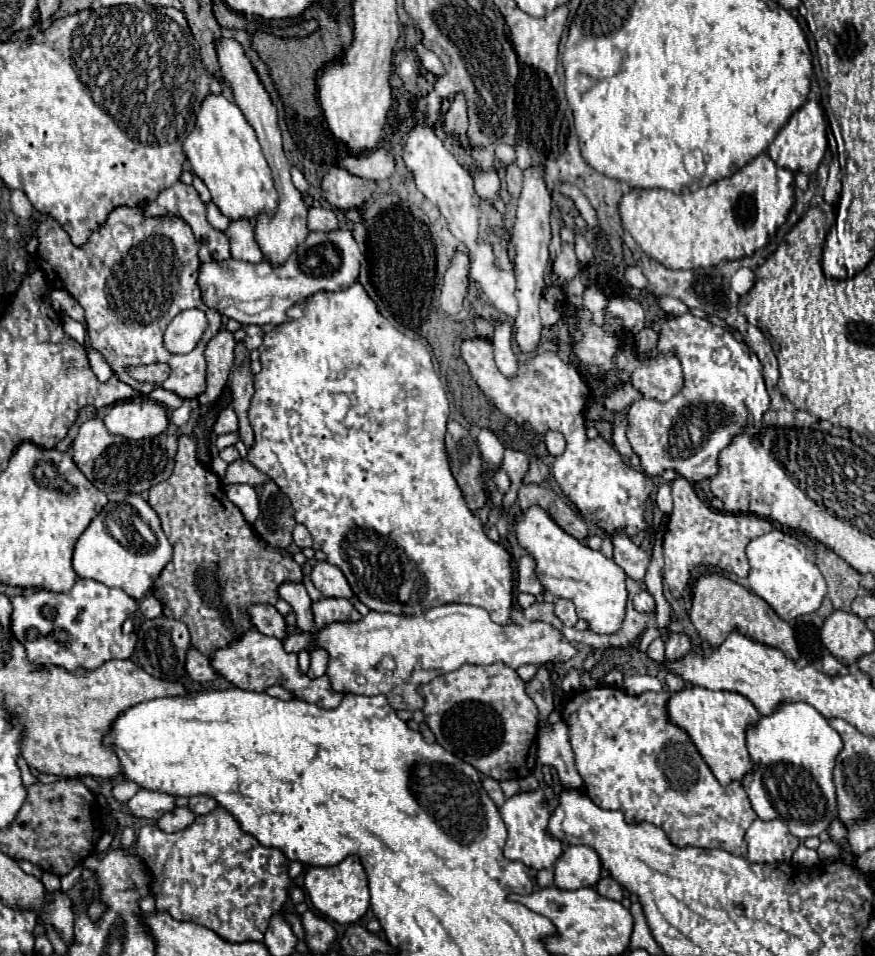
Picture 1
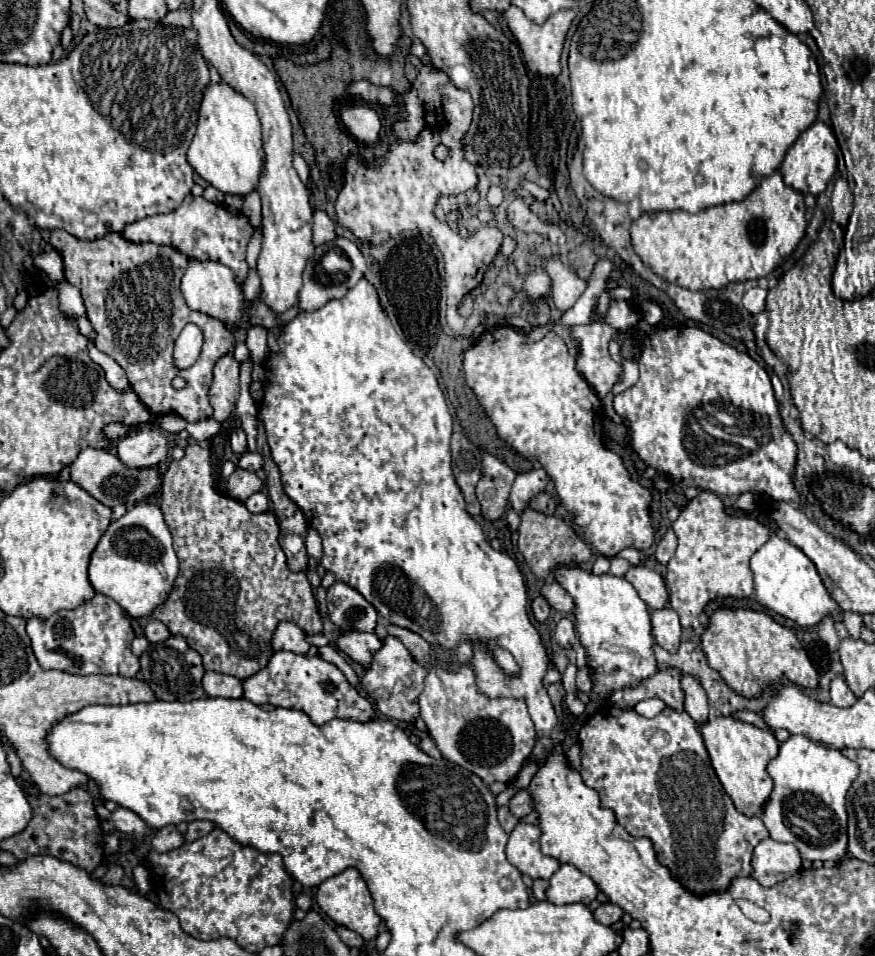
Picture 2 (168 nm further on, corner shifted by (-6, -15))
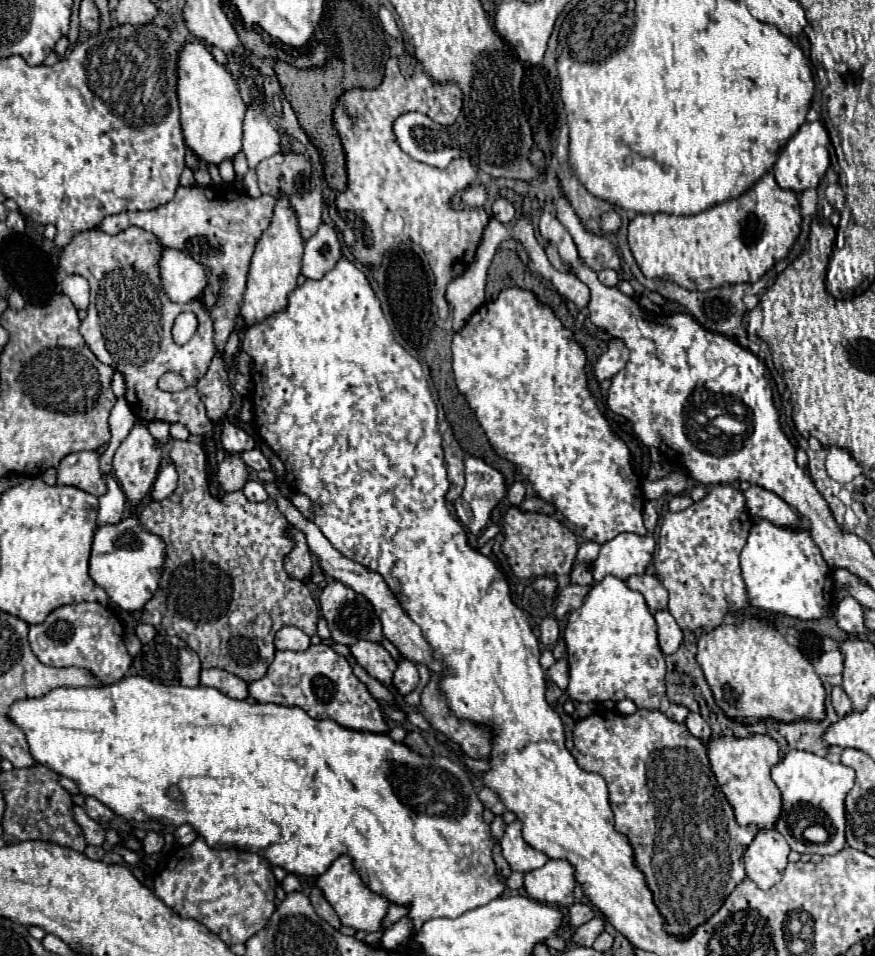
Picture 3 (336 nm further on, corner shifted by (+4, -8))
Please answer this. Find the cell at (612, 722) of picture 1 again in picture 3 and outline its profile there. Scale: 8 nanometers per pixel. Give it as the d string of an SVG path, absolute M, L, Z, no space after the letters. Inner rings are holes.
M638 709L628 717L616 711L590 715L576 723L572 735L572 755L578 765L586 771L600 773L608 785L616 829L628 837L634 849L634 863L644 873L654 903L662 913L666 933L672 937L690 937L698 925L704 925L724 905L726 897L746 877L742 855L758 829L754 825L740 827L736 823L734 811L710 769L706 747L686 729L686 725L670 721L664 713Z

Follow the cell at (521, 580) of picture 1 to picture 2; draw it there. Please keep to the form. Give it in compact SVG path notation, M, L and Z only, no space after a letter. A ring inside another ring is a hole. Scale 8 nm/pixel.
M546 582L546 584L542 586L540 594L546 598L546 602L550 604L550 608L554 608L554 610L558 610L558 612L568 614L568 612L572 612L572 608L574 608L572 598L566 594L566 590L564 590L558 582Z

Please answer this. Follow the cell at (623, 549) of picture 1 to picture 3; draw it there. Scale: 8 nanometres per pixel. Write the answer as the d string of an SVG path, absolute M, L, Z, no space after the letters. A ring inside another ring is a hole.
M648 573L634 575L634 577L630 577L626 581L626 585L644 595L644 599L646 599L646 603L648 603L652 613L662 611L662 609L668 607L668 593L666 593L662 583L654 575L648 575Z

